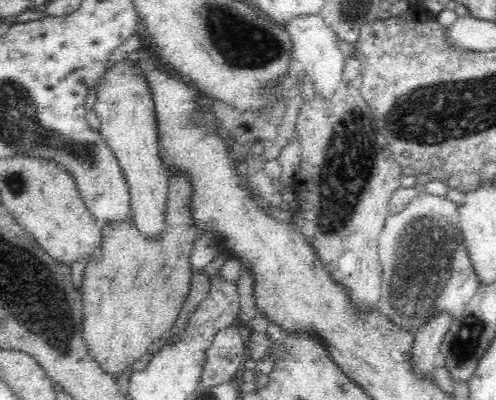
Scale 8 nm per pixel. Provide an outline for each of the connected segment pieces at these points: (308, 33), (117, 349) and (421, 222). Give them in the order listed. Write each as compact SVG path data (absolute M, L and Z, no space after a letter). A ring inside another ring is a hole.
M316 14L314 16L296 16L284 27L293 47L292 58L302 64L305 76L312 79L315 96L322 99L323 102L330 102L329 98L332 98L338 85L343 81L342 73L346 60L339 49L335 33L321 16Z
M172 171L168 179L165 231L159 239L148 241L138 231L134 221L114 221L102 228L102 242L98 258L90 261L85 268L82 295L81 330L84 345L90 358L98 363L102 371L112 375L114 381L123 373L132 374L132 366L144 356L149 356L150 348L156 344L165 332L172 328L182 303L190 288L190 256L198 237L196 223L190 215L190 192L192 185L184 173Z
M419 188L418 194L406 205L406 208L386 217L378 242L379 261L383 273L381 297L377 308L386 319L415 336L416 329L438 313L446 313L454 319L462 316L466 305L479 286L461 231L461 218L457 205L447 197L430 195Z

